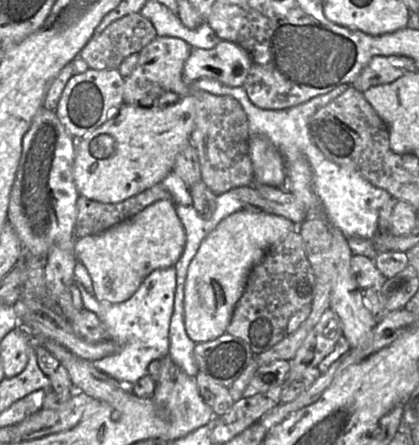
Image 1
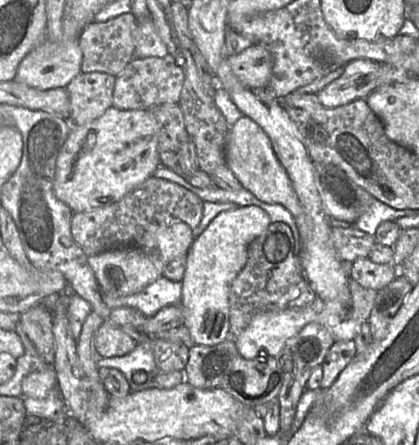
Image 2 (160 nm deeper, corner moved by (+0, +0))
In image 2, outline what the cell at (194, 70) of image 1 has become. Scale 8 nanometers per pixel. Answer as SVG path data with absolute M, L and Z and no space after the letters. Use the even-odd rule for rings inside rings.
M253 45L239 54L228 57L227 61L235 76L247 87L267 88L273 68L273 57L267 49Z

